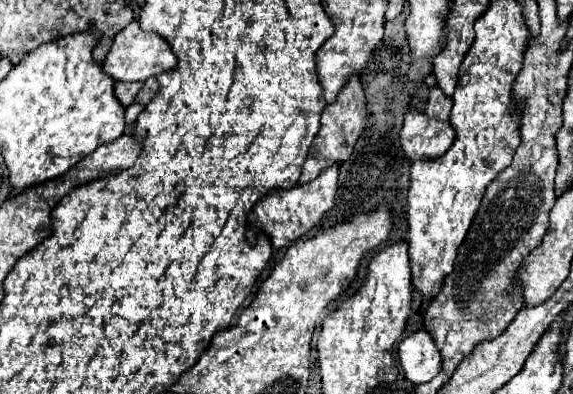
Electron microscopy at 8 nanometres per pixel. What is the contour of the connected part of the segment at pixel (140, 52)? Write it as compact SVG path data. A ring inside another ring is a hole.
M132 21L114 37L112 49L104 61L104 71L116 81L146 81L148 77L156 77L174 67L176 55L172 53L168 41L154 31L144 31L138 21Z

